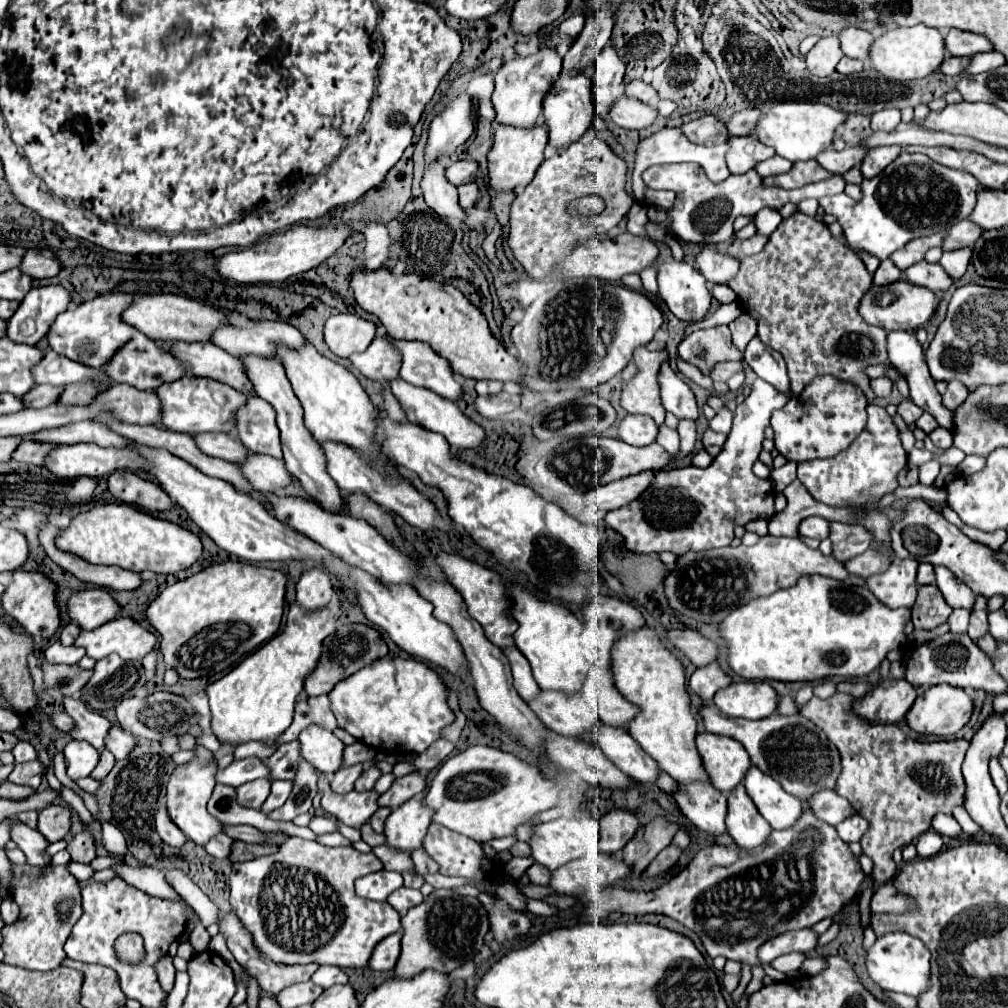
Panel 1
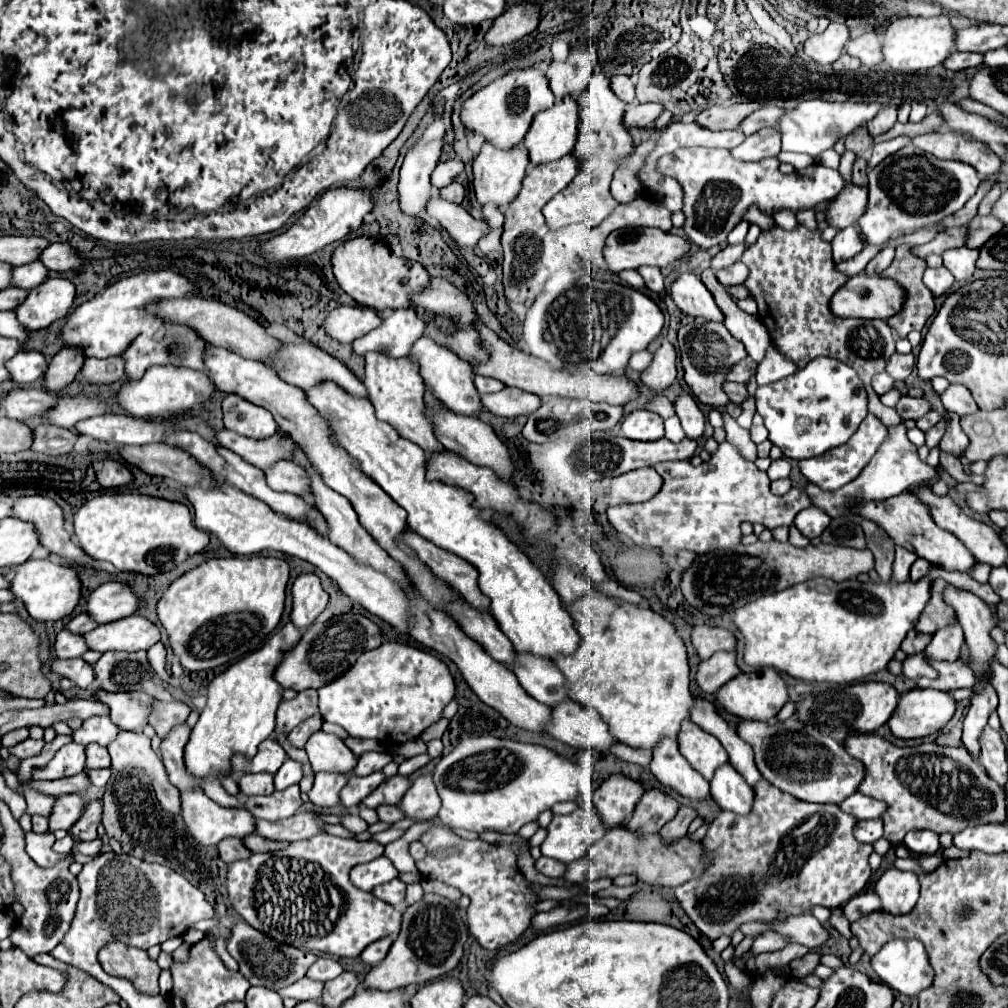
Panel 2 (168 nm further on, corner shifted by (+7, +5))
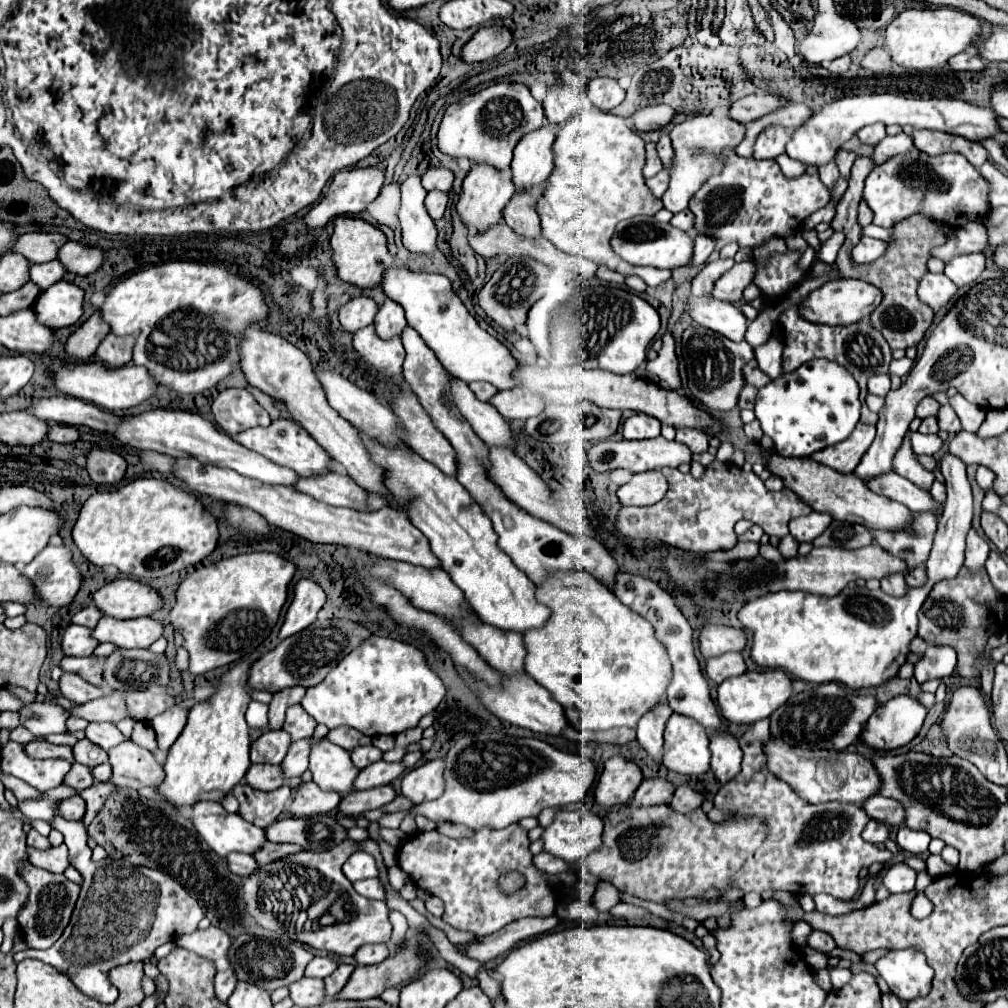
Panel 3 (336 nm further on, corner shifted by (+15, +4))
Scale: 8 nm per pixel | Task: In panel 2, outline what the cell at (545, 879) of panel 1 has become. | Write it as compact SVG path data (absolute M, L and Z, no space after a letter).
M541 856L537 862L535 862L535 870L543 876L549 876L549 878L559 878L565 874L565 864L563 862L557 862L557 860L551 860L551 858L545 858Z

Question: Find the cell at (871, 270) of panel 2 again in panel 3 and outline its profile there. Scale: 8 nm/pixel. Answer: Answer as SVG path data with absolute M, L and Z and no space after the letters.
M861 237L859 243L853 247L853 261L855 263L871 263L885 253L885 247L887 247L887 243L881 239Z

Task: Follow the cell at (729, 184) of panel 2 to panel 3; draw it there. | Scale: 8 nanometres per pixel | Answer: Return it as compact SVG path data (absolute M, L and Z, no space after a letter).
M725 151L725 169L719 175L713 175L689 201L689 209L695 213L695 229L705 231L705 235L713 235L717 239L717 251L721 251L727 243L737 243L739 247L755 249L765 245L771 237L785 237L795 233L801 223L825 207L831 199L829 189L821 183L819 175L801 175L799 179L787 179L775 159L745 159L735 151Z

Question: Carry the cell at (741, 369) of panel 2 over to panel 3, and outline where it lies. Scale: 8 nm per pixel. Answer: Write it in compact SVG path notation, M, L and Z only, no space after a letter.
M751 359L747 365L745 365L745 379L747 379L747 383L749 385L753 385L753 387L765 387L769 381L771 381L771 377L769 375L765 375L761 369L759 369L759 365L757 365L757 361L755 359Z

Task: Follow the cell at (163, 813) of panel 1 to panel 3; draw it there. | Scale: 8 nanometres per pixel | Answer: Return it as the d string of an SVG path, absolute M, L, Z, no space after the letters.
M125 741L109 751L109 763L113 767L113 783L117 787L155 787L165 777L163 767L157 763L151 751L139 747L133 741Z

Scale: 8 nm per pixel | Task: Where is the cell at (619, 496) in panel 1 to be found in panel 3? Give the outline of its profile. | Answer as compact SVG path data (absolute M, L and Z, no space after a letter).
M649 471L649 473L637 473L629 483L619 487L617 497L621 505L653 505L657 503L665 493L669 485L661 471Z

